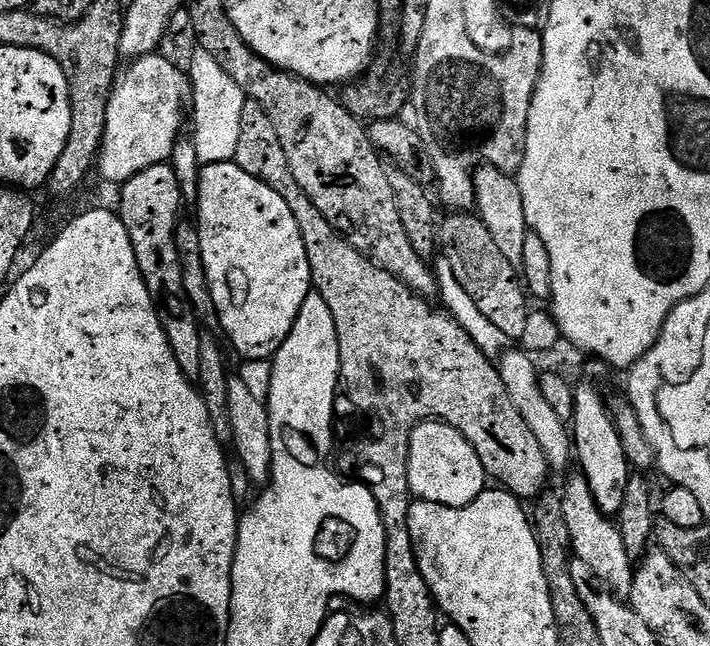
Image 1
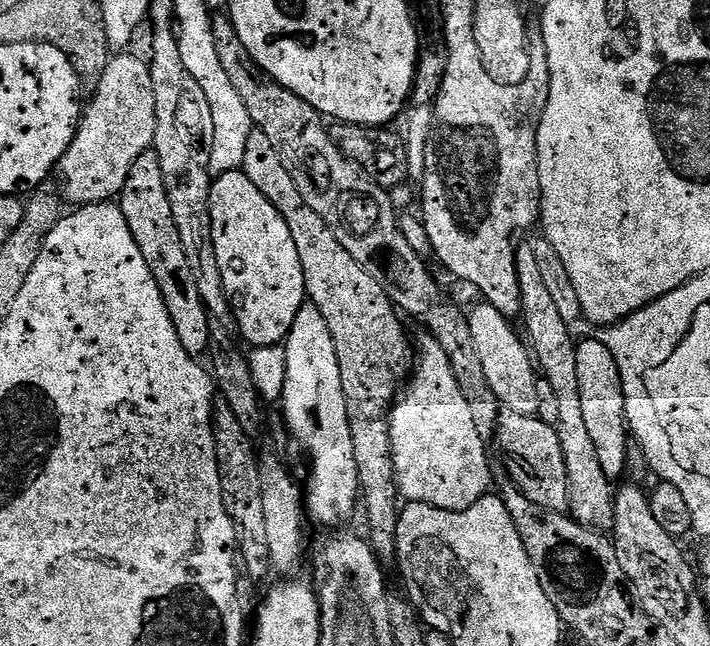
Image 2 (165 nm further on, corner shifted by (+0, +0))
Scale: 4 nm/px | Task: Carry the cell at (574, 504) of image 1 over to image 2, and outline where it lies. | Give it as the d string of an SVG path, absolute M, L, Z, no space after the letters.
M517 243L516 269L522 302L522 332L530 345L539 375L550 382L550 387L558 397L558 422L554 427L558 442L562 442L562 458L566 460L567 515L582 526L593 528L595 532L611 533L614 526L616 488L614 481L606 478L601 464L598 463L598 450L594 450L594 441L590 438L582 415L582 394L578 391L577 337L572 337L573 329L566 322L566 318L562 318L562 313L557 309L554 298L542 279L538 254L531 243Z

